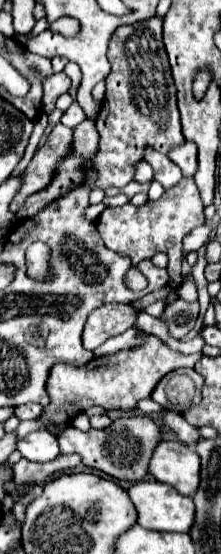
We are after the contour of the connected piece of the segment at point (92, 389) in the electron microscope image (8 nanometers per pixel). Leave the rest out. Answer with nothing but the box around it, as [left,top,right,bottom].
[42,336,200,434]

